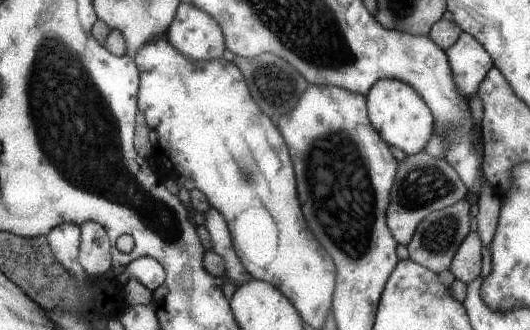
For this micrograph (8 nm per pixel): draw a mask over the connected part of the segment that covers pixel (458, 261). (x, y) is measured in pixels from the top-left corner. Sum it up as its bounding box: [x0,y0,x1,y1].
[450,228,484,284]

